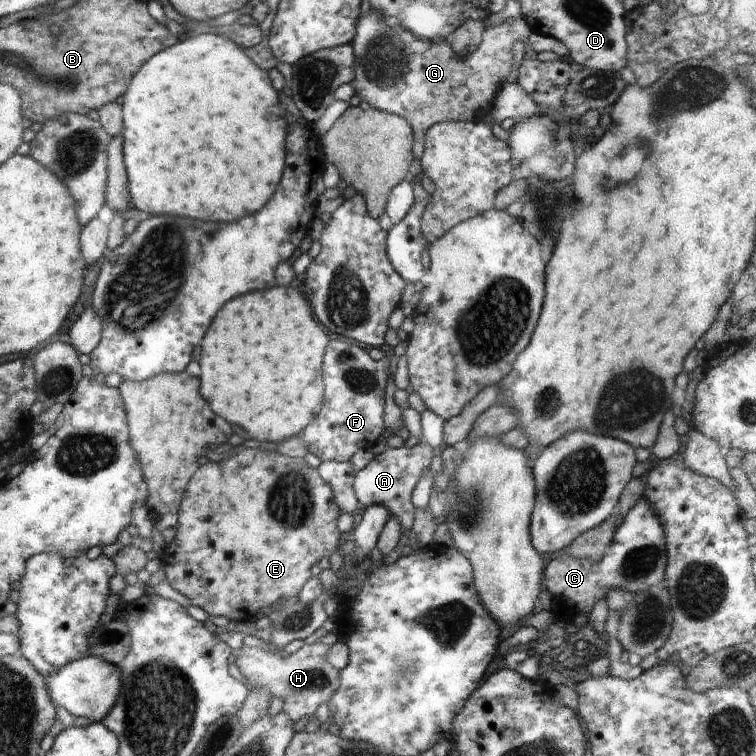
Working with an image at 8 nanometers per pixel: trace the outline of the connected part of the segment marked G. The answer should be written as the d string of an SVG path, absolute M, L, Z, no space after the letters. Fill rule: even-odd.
M370 11L370 14L358 20L351 42L354 49L354 80L351 85L362 101L367 101L371 107L406 119L413 130L413 158L420 160L424 154L426 132L434 125L446 121L482 123L489 120L496 93L513 77L517 65L512 54L513 44L518 40L528 42L528 36L532 33L523 17L486 26L480 46L472 54L462 57L450 48L448 39L436 42L422 40L398 24L387 24L378 16L378 12Z

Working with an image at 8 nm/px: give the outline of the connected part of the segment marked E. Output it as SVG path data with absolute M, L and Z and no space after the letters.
M242 448L236 453L221 461L209 461L199 465L197 471L190 477L187 484L184 500L181 502L181 510L178 513L178 523L174 540L167 544L160 555L160 561L164 564L166 579L174 590L182 593L190 602L202 610L206 610L212 618L224 616L228 620L246 622L254 618L256 614L281 598L293 600L298 596L302 587L315 573L315 565L323 558L329 558L340 546L341 532L337 526L340 508L334 499L331 486L322 480L317 469L310 467L300 457L289 457L276 451L260 450L260 448Z

